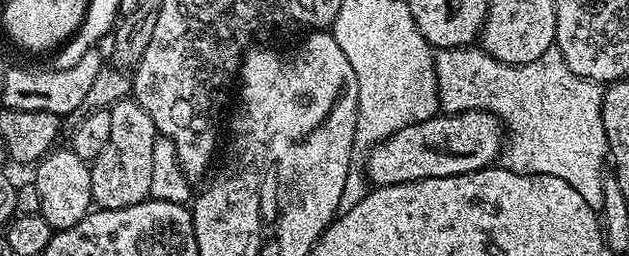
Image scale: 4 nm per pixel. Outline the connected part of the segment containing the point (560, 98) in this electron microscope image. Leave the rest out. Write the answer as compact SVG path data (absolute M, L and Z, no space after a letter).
M478 45L444 47L435 54L434 68L436 69L436 81L438 82L438 101L441 110L445 114L459 115L461 111L487 111L496 116L497 119L502 120L505 139L500 156L501 166L521 175L551 175L552 177L560 177L560 181L568 181L568 185L572 185L572 189L576 189L576 193L580 193L580 197L584 197L584 201L588 201L588 205L595 213L601 212L604 205L604 181L607 178L602 170L605 167L607 170L608 167L608 144L606 142L604 117L602 116L603 84L593 83L591 79L585 79L576 73L572 73L572 69L568 69L568 61L564 61L564 57L557 45L549 47L544 53L540 53L540 57L536 57L536 61L528 61L527 63L505 63L496 57L492 57Z

